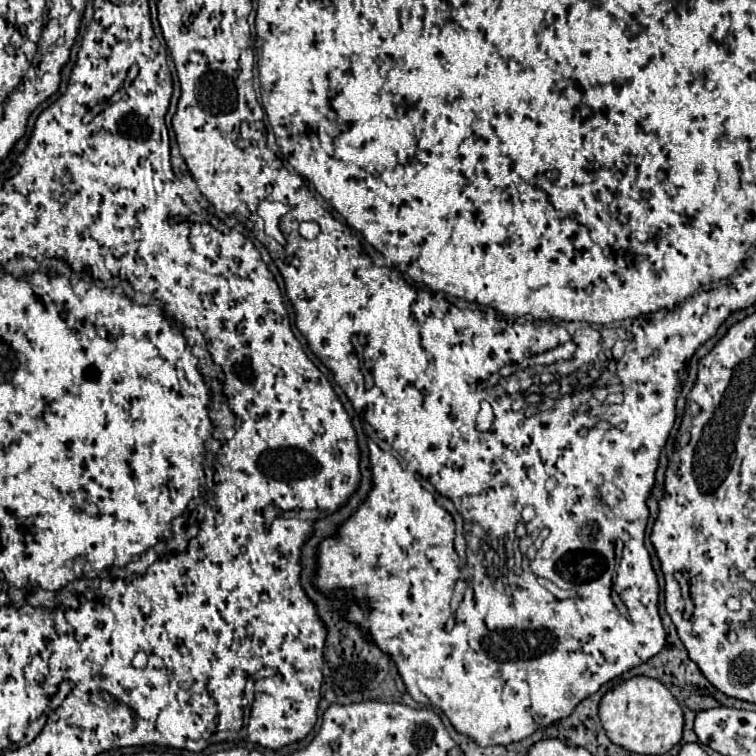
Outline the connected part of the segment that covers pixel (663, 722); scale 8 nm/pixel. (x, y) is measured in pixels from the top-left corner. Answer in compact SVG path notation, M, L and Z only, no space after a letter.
M643 675L625 679L609 689L599 703L599 717L609 739L631 753L663 755L677 745L683 735L683 711L677 699L661 681Z

